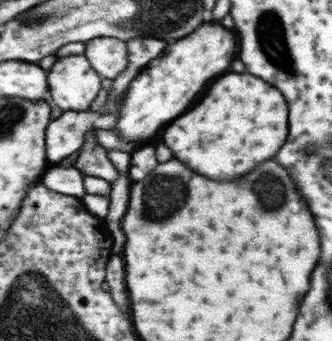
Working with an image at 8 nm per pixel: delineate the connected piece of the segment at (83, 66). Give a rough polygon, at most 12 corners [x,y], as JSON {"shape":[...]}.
{"shape":[[84,54],[56,57],[50,97],[62,111],[88,111],[101,75]]}

